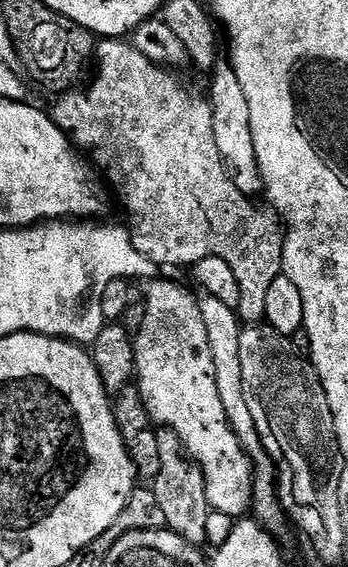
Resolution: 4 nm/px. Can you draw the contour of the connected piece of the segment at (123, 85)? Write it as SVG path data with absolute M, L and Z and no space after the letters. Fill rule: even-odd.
M106 38L97 45L96 65L98 64L98 77L90 84L87 92L71 90L61 93L54 104L52 119L56 127L66 135L67 140L78 149L79 153L85 154L92 161L93 167L104 177L105 183L111 189L118 191L118 196L122 199L122 204L126 207L126 216L130 219L128 231L132 246L144 254L156 266L167 264L170 268L182 268L193 266L201 262L204 258L224 258L228 266L232 266L232 274L236 274L236 282L240 282L240 302L237 306L238 319L243 325L261 324L266 318L266 302L268 299L268 289L272 287L272 282L283 275L282 255L284 254L284 242L286 234L284 231L284 221L273 207L265 206L261 208L251 197L245 196L232 182L232 178L226 173L226 165L220 158L220 150L216 146L216 134L212 131L212 110L210 109L209 99L193 96L180 81L177 80L175 73L171 69L162 67L161 64L152 62L136 50L133 43L127 42L122 38Z

